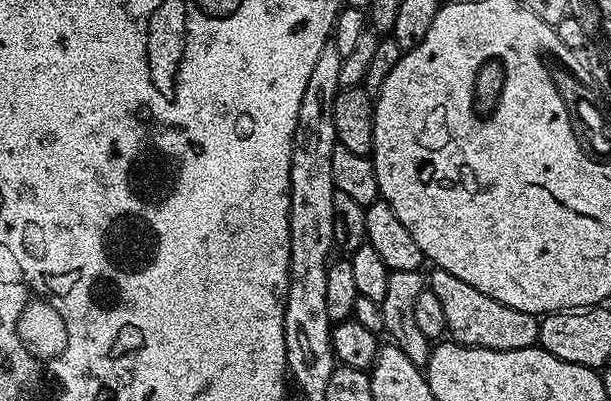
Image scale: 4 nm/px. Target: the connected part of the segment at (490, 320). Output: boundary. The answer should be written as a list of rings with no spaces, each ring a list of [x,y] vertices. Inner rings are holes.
[[[436,269],[430,272],[427,287],[435,293],[439,306],[447,316],[447,335],[452,342],[462,343],[464,347],[496,351],[527,349],[537,343],[541,328],[538,316],[511,309],[511,305],[503,305],[503,301],[495,301],[495,297],[487,297],[487,293],[479,293],[479,289],[467,285],[467,281],[459,281],[459,277],[451,277],[451,273]]]

